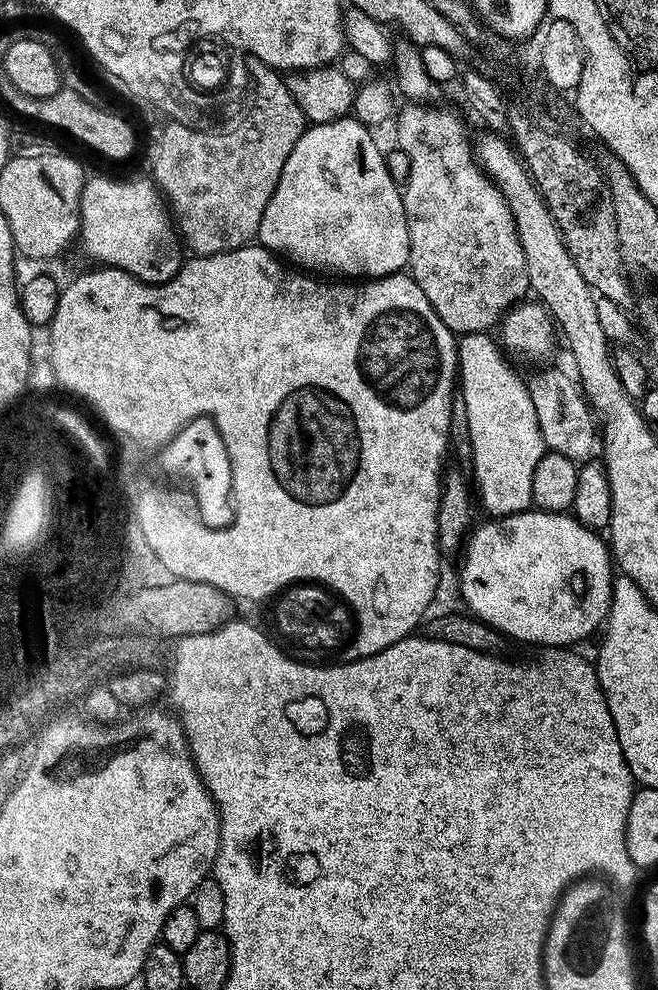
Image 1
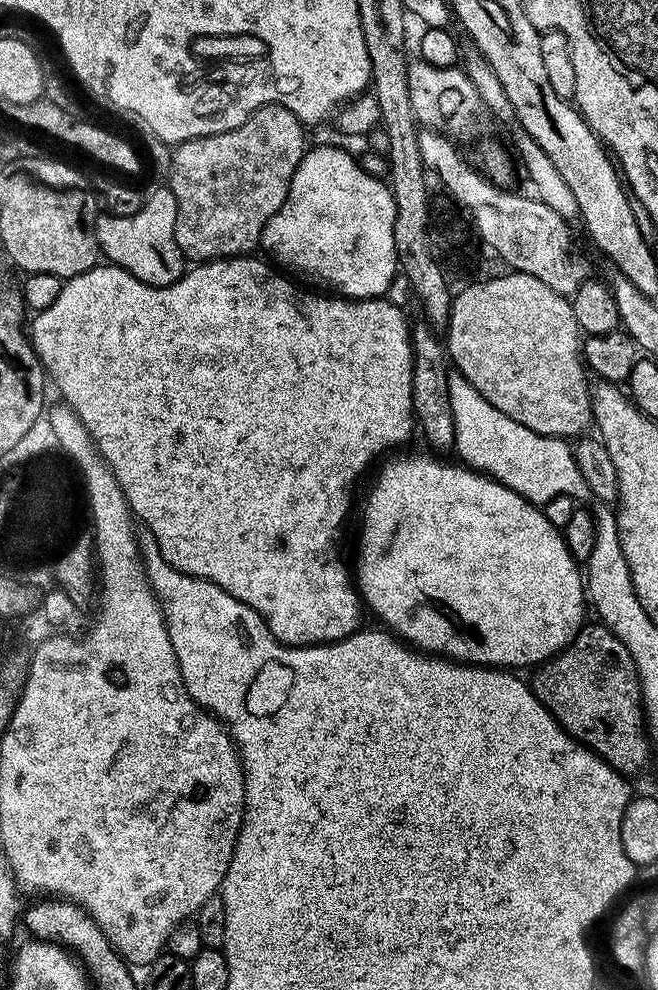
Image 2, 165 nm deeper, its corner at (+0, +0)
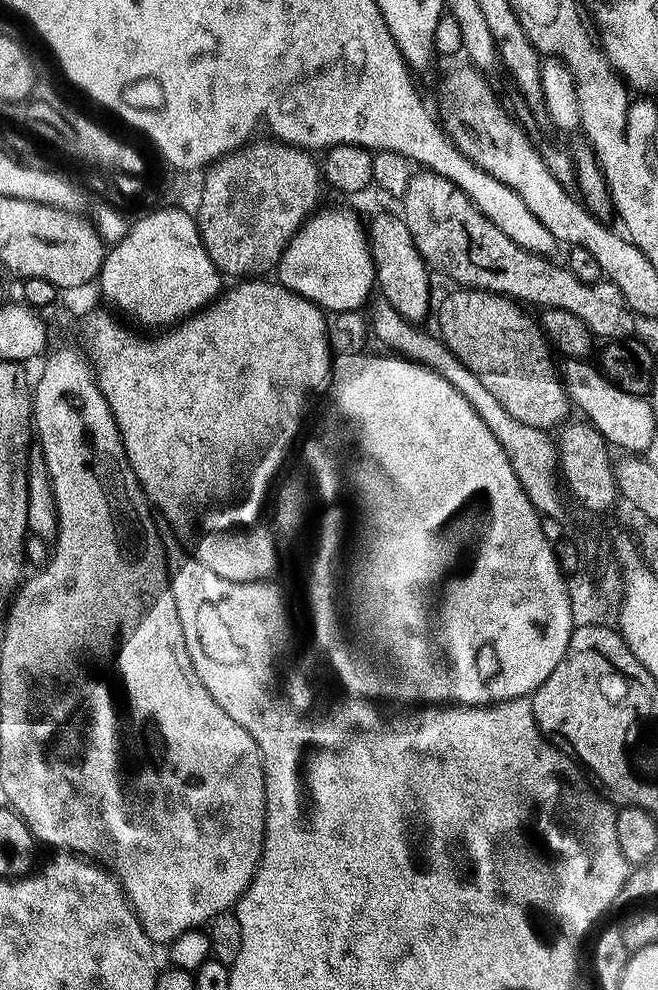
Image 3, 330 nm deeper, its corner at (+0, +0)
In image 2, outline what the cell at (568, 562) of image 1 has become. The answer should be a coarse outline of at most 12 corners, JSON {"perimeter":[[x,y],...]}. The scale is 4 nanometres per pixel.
{"perimeter":[[385,459],[367,611],[403,643],[520,670],[586,623],[537,505],[460,462]]}

